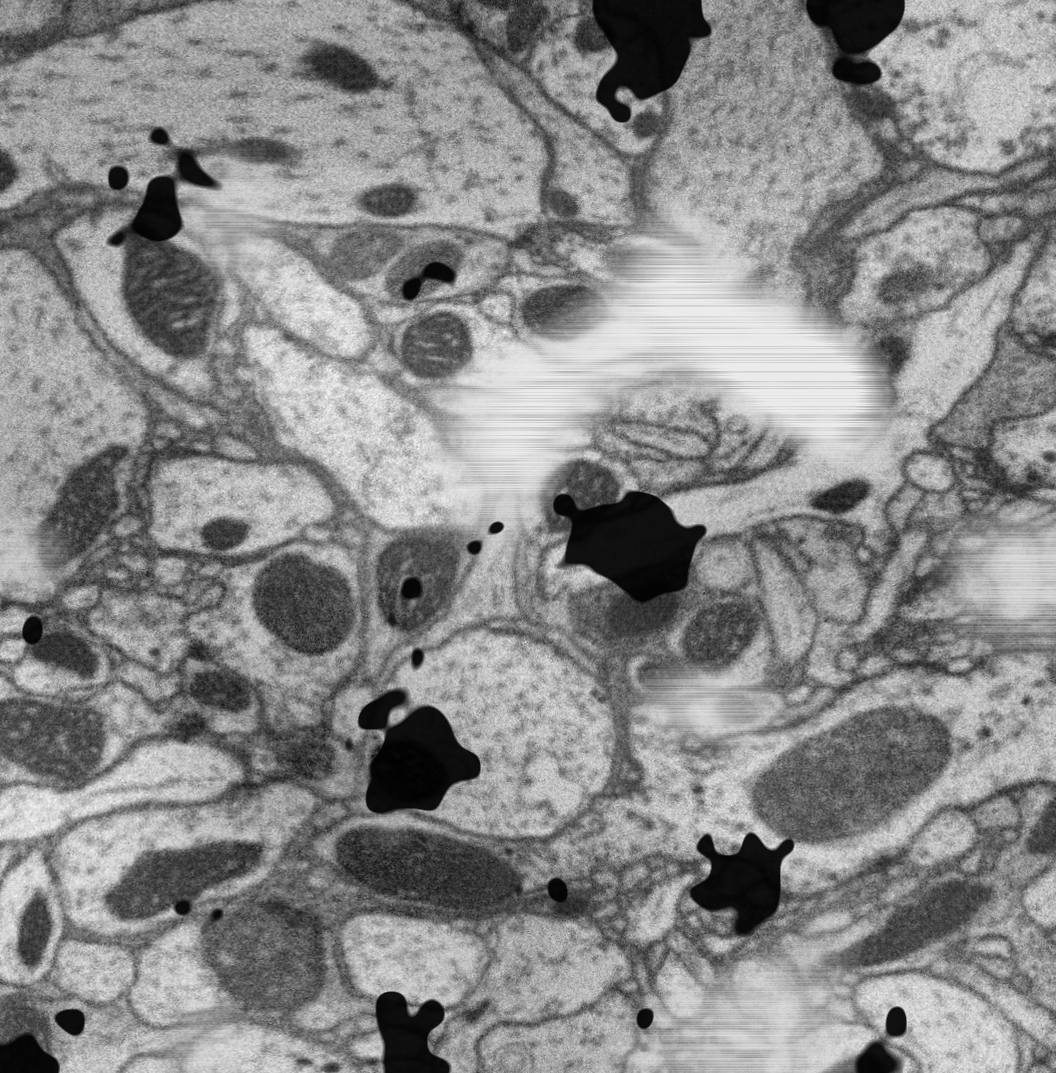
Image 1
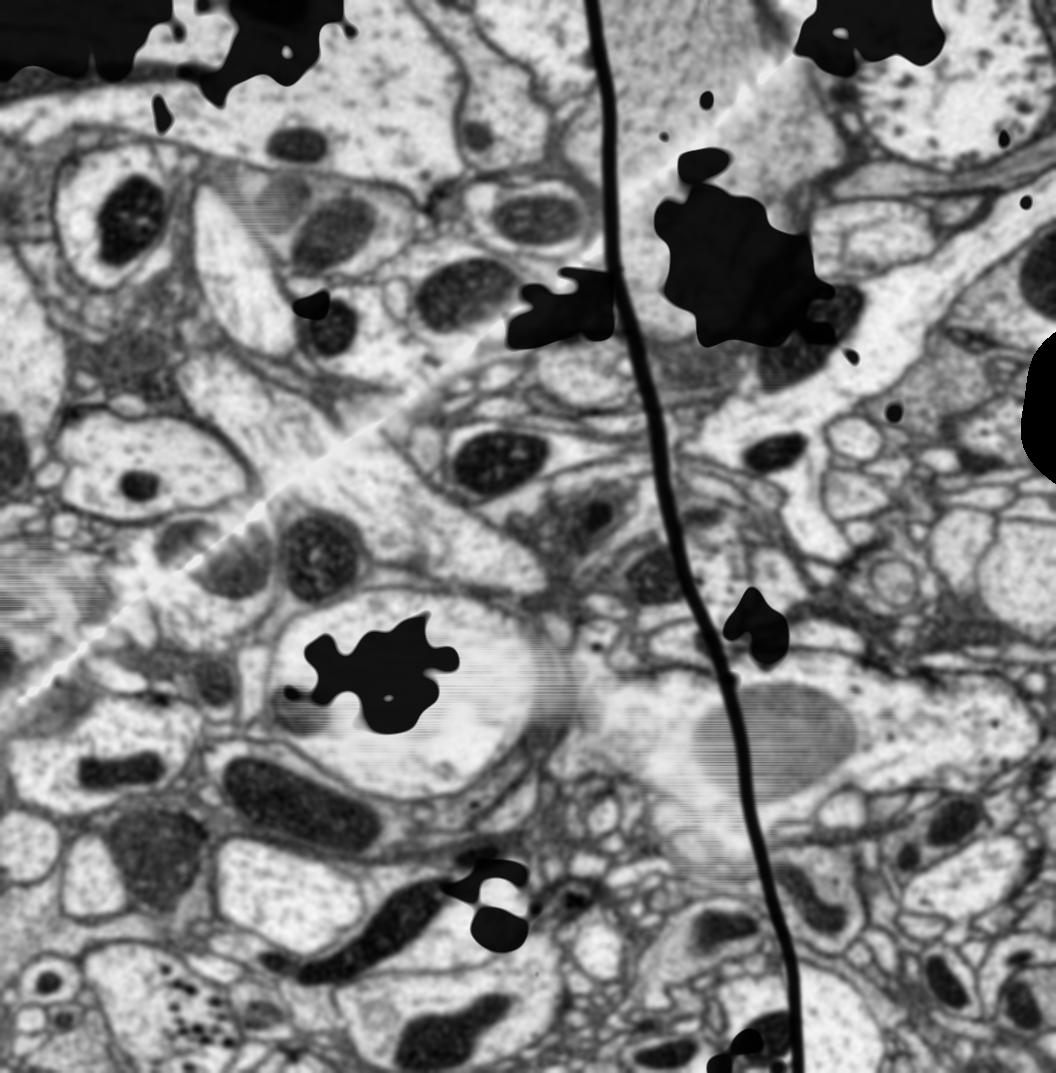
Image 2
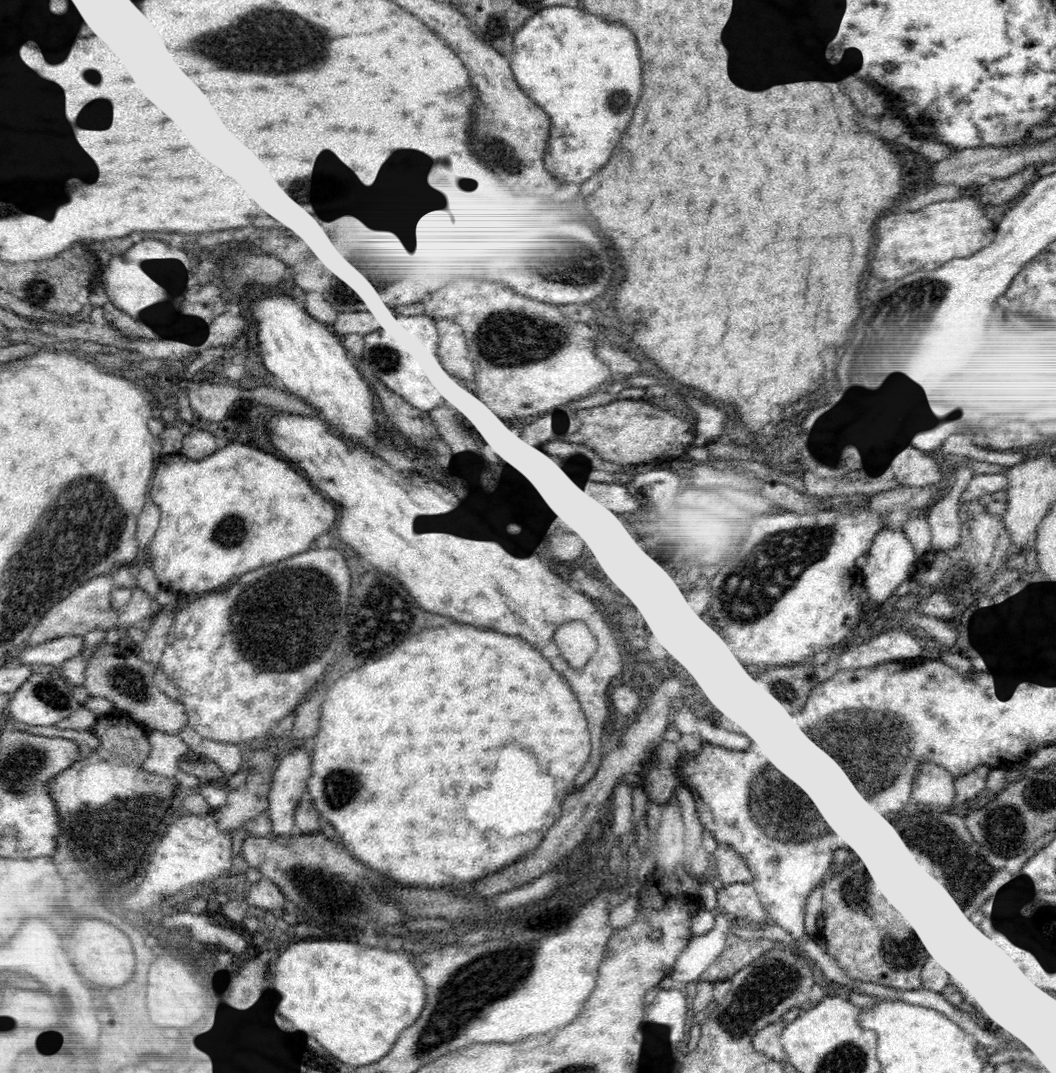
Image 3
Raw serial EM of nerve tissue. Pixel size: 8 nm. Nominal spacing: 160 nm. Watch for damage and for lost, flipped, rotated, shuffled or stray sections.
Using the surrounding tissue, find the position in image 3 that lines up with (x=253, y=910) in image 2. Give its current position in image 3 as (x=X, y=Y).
(x=315, y=1013)

